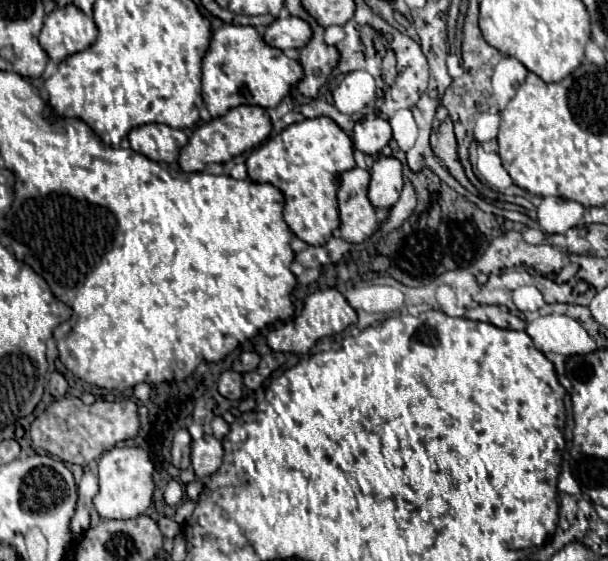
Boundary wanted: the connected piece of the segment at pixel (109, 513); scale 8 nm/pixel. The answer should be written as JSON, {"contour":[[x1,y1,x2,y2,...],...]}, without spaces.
{"contour":[[125,446,125,448,111,448,107,450,97,466,99,476,99,494,93,498,93,506,101,518,109,520,125,520,141,516,153,498,153,464,149,454,141,448]]}

